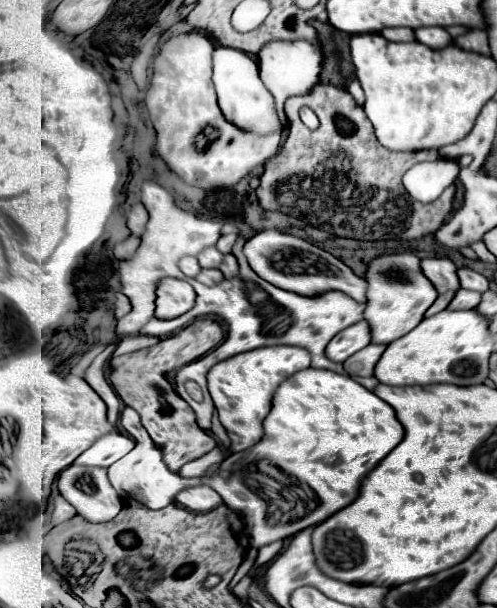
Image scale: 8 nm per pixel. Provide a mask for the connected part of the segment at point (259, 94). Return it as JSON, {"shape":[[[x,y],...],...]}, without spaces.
{"shape":[[[217,46],[213,50],[213,84],[217,90],[219,106],[223,108],[223,114],[225,118],[229,118],[229,122],[243,128],[251,128],[261,134],[269,130],[283,130],[283,122],[279,118],[273,96],[265,90],[261,78],[257,76],[257,64],[253,62],[251,54]]]}

